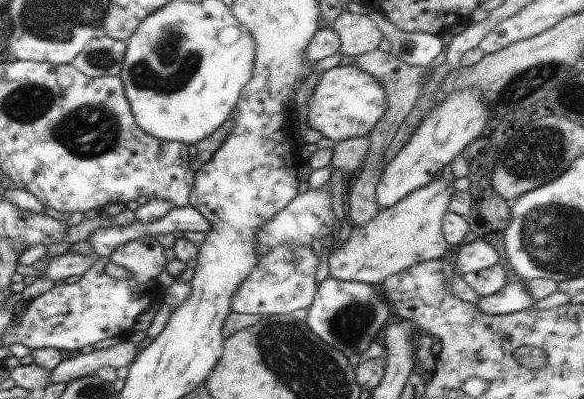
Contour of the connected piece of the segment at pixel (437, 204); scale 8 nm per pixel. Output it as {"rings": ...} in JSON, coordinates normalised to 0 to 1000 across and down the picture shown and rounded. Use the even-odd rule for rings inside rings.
{"rings":[[[750,439],[733,464],[704,479],[671,519],[654,521],[647,539],[622,564],[604,564],[592,609],[568,619],[562,667],[563,692],[586,707],[652,712],[658,699],[716,659],[757,647],[767,632],[767,604],[759,581],[759,549],[779,486],[779,449],[764,451]]]}

